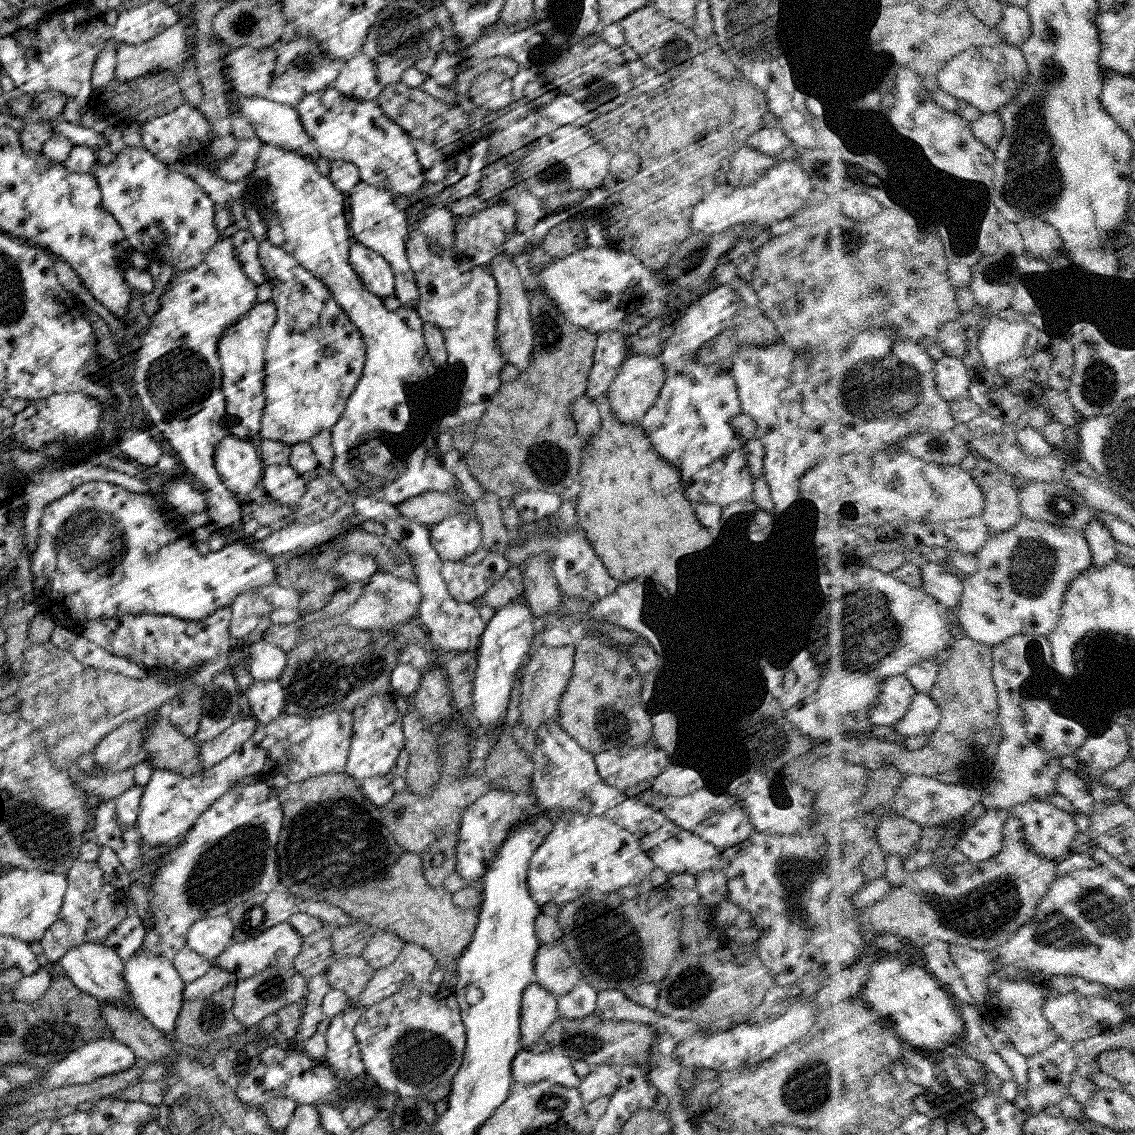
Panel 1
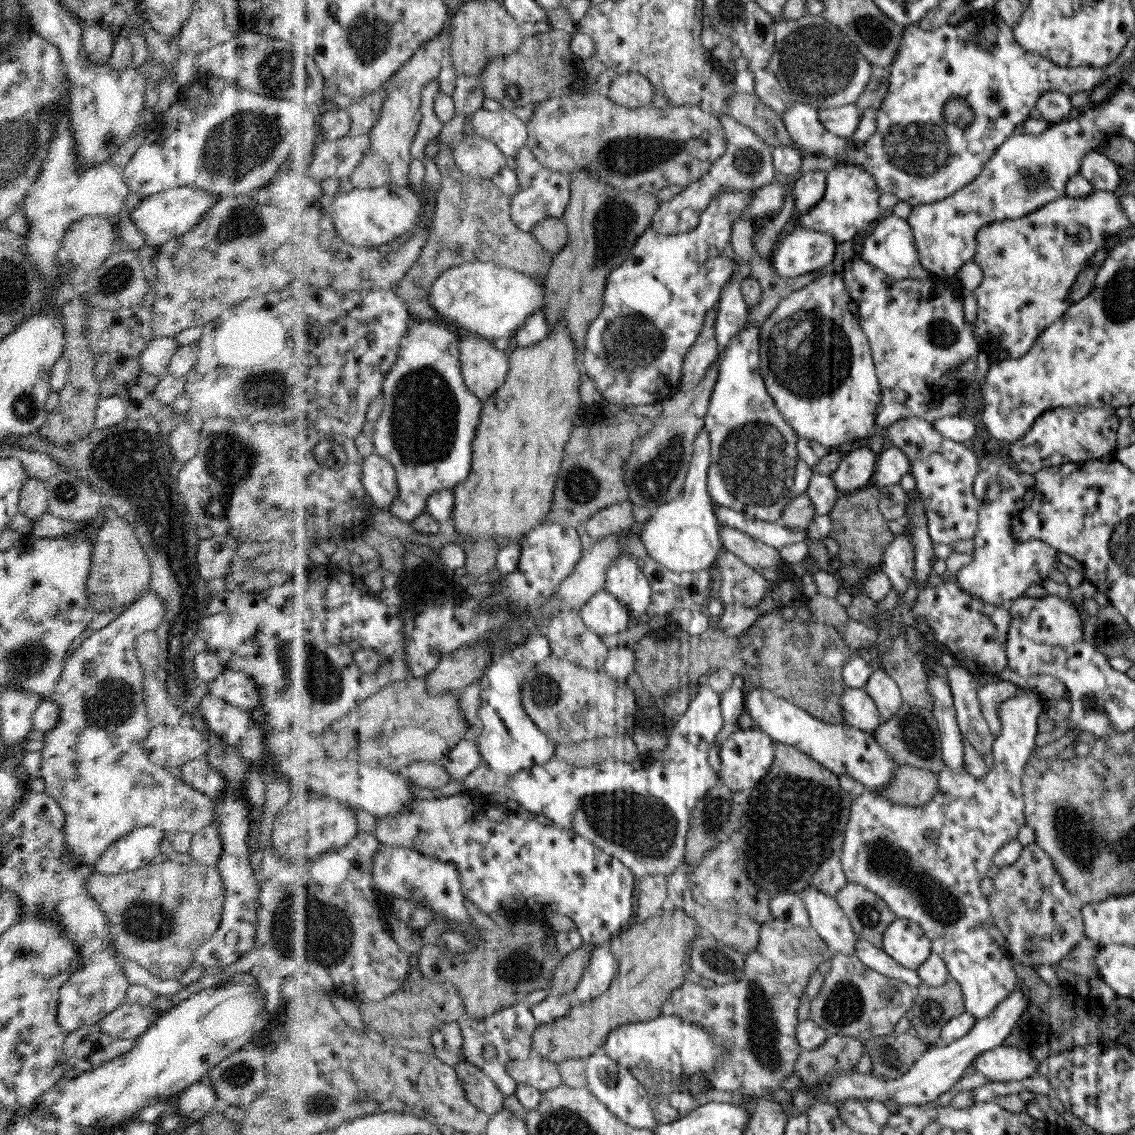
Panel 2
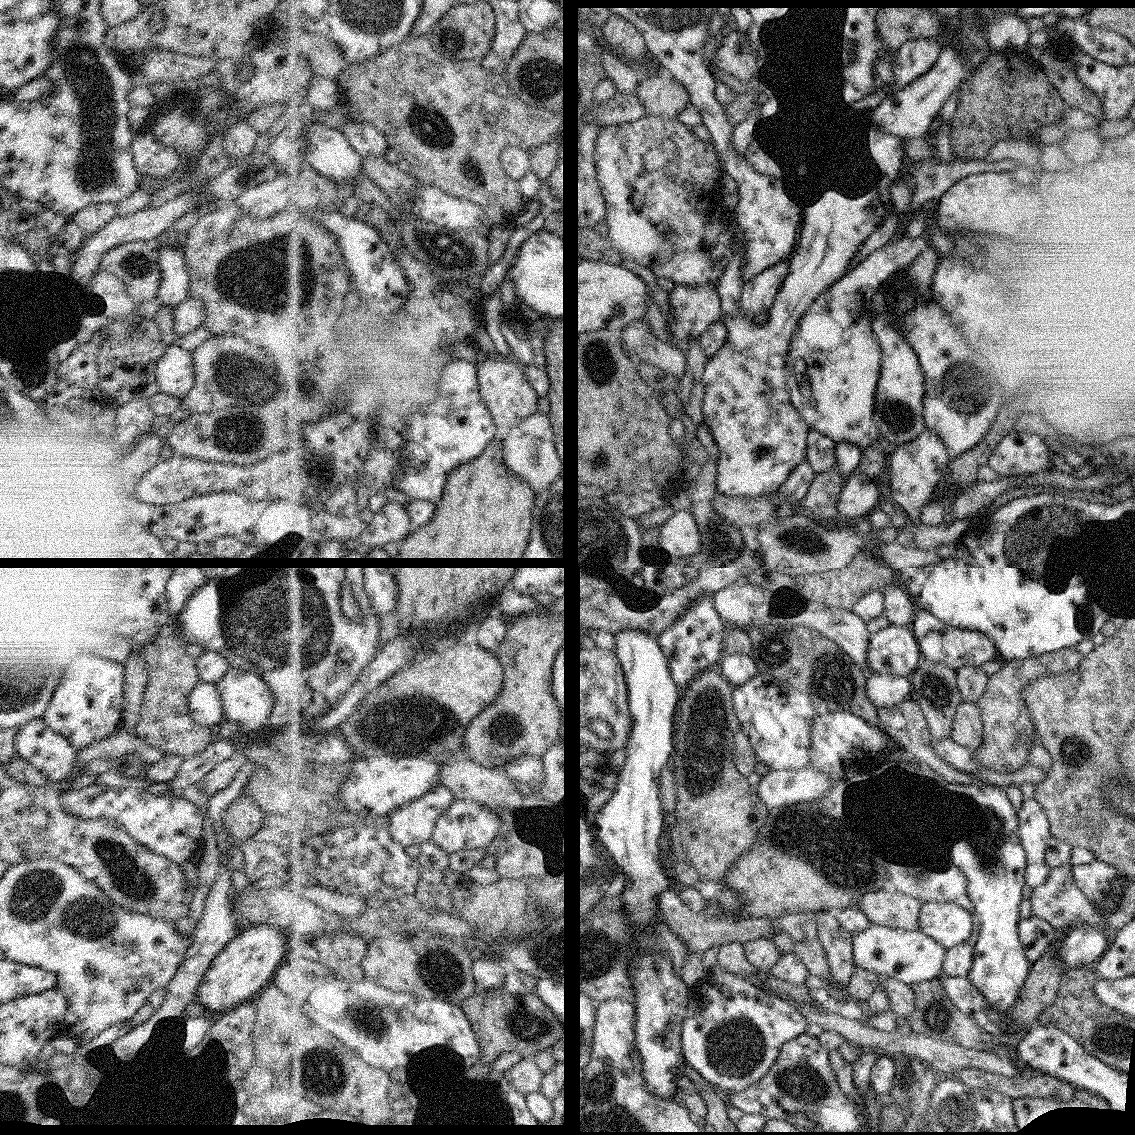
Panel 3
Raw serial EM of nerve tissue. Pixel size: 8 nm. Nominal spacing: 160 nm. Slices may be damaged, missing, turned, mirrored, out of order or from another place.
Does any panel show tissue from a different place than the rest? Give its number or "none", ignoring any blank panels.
none

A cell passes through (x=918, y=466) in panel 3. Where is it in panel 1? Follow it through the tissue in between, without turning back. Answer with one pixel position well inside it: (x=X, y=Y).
(x=237, y=460)

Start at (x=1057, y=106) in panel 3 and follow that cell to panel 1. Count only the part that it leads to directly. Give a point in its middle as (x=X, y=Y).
(x=124, y=104)

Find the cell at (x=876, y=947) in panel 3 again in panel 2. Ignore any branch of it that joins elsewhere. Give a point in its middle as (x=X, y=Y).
(x=825, y=917)

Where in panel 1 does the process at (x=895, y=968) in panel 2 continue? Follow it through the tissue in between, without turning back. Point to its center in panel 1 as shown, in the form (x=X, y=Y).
(x=217, y=978)

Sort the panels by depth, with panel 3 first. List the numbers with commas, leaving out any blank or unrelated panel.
3, 1, 2

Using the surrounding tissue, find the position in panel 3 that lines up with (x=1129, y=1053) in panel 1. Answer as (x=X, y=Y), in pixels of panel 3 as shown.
(x=1, y=1043)

